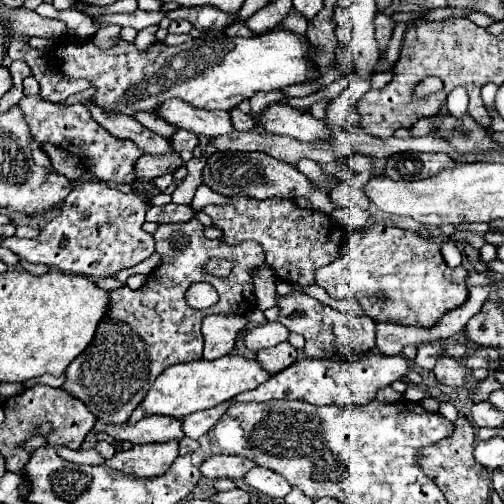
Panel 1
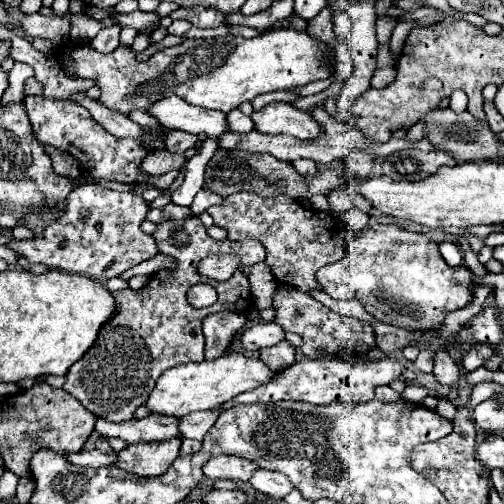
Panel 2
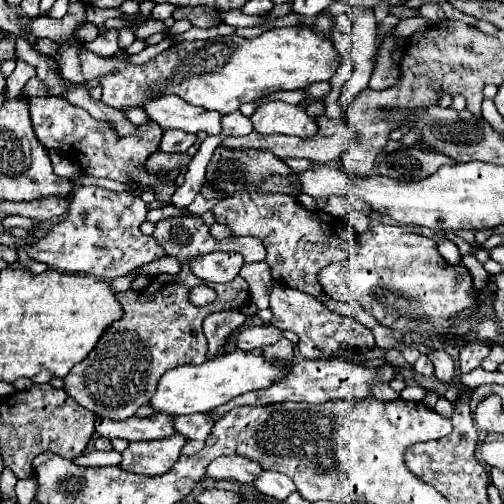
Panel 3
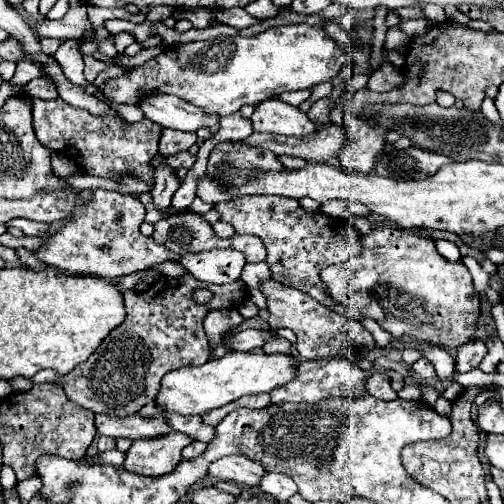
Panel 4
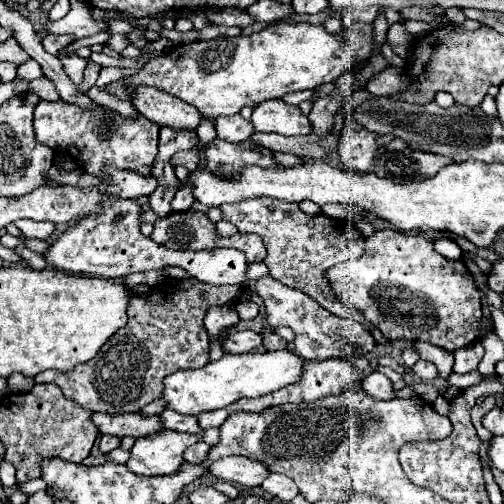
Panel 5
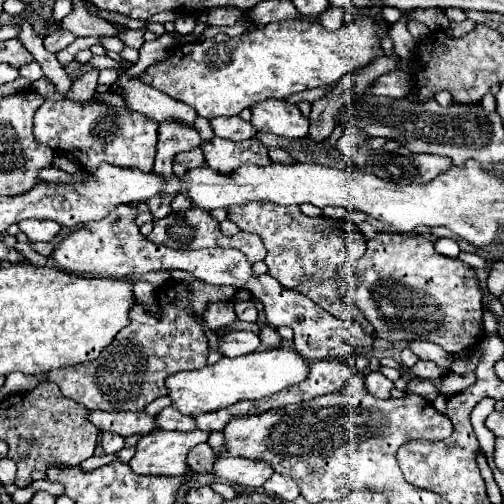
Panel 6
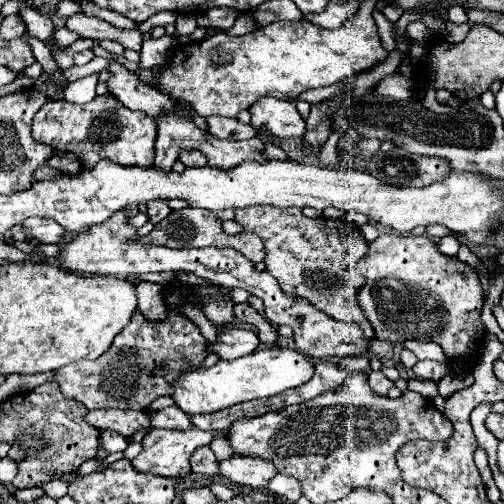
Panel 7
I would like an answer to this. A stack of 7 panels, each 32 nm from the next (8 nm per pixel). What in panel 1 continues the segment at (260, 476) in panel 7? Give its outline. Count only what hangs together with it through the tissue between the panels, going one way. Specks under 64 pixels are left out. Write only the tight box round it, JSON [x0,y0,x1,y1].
[200,456,252,480]

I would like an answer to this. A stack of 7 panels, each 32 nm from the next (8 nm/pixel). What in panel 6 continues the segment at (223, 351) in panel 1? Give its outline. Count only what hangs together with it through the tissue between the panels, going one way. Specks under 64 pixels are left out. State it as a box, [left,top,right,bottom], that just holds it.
[204,302,236,332]

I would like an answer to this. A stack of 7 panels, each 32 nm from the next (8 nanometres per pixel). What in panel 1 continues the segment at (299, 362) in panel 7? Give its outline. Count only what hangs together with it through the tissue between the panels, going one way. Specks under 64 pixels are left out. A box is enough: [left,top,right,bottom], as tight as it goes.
[138,356,268,418]

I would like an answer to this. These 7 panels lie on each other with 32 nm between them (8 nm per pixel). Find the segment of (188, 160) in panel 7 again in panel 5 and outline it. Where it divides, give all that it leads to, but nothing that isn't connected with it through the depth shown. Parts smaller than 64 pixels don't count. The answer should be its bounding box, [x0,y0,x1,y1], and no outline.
[172,150,198,172]

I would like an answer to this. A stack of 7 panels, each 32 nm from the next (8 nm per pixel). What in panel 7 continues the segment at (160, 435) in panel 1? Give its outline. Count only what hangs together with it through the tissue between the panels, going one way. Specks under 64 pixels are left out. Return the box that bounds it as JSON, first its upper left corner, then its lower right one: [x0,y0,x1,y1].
[84,410,152,438]

